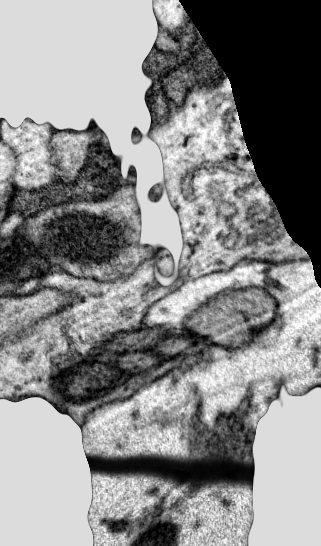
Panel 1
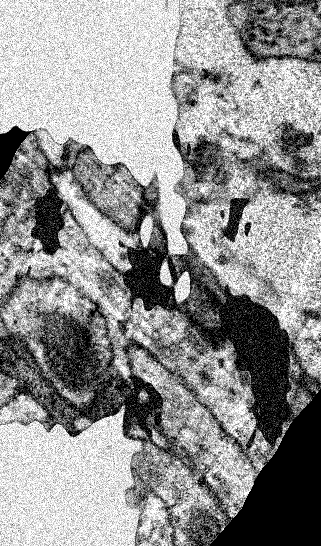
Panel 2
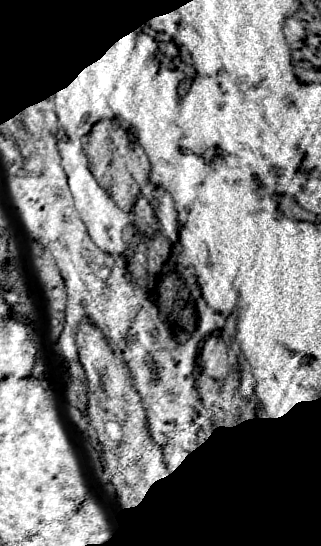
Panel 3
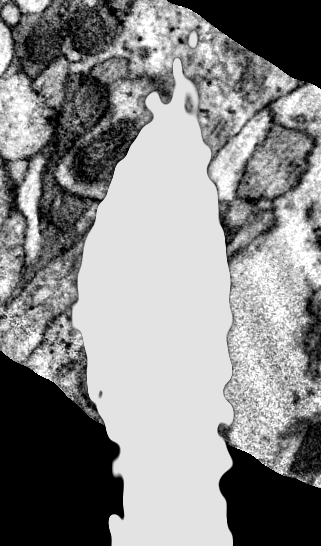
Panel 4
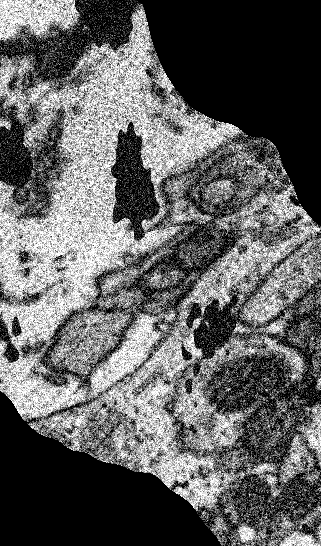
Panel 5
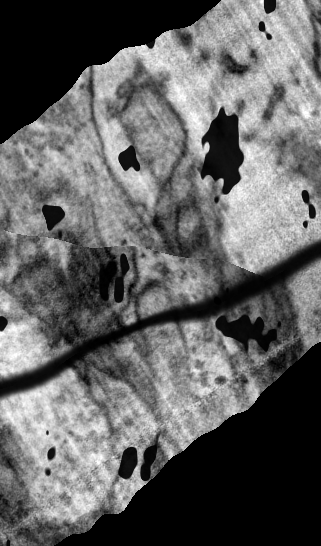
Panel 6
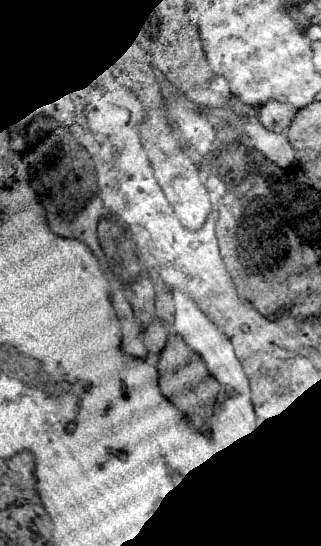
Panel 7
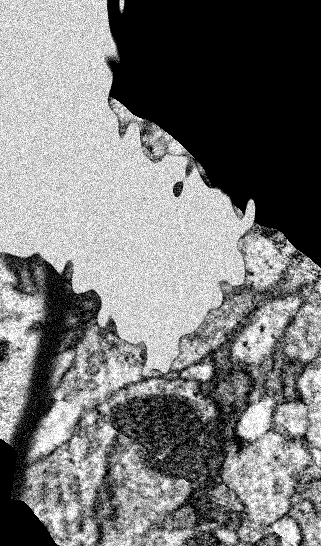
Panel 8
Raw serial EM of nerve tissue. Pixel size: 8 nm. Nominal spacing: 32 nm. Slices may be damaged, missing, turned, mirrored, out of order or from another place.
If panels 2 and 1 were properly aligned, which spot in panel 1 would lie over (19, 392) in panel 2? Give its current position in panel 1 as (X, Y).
(63, 172)

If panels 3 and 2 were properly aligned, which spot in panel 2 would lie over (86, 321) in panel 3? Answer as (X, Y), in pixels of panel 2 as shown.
(130, 339)

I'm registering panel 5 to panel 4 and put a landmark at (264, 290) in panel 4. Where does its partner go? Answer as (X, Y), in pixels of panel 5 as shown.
(90, 220)

